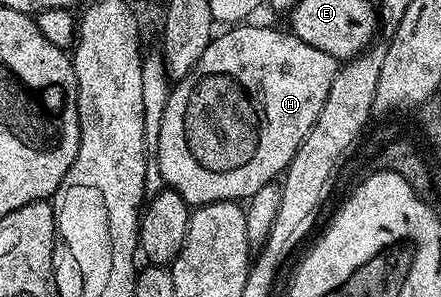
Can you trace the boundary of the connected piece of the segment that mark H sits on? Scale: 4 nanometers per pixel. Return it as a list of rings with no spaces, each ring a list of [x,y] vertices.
[[[242,22],[230,27],[222,34],[214,35],[213,41],[203,50],[203,58],[190,70],[182,80],[172,85],[167,99],[163,118],[159,126],[159,142],[155,149],[157,165],[161,171],[161,179],[172,191],[177,192],[190,206],[202,204],[214,204],[220,200],[232,200],[234,202],[248,201],[249,197],[256,194],[259,189],[274,183],[288,168],[291,158],[299,150],[303,138],[315,126],[319,114],[323,110],[323,102],[327,102],[327,94],[331,90],[331,82],[335,82],[335,74],[339,62],[331,58],[331,54],[323,54],[323,50],[315,50],[315,46],[307,46],[292,31],[280,32],[277,28],[260,28],[254,22]]]

